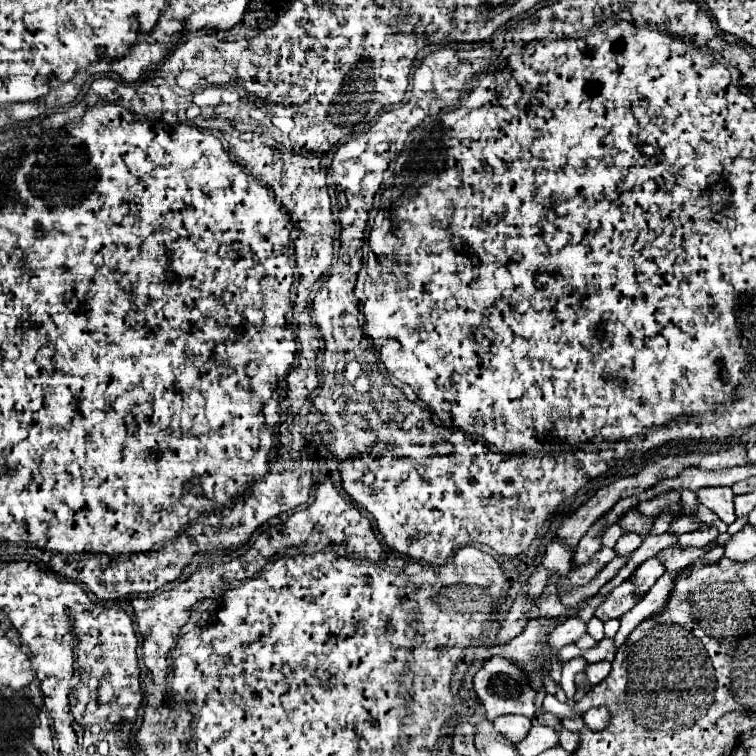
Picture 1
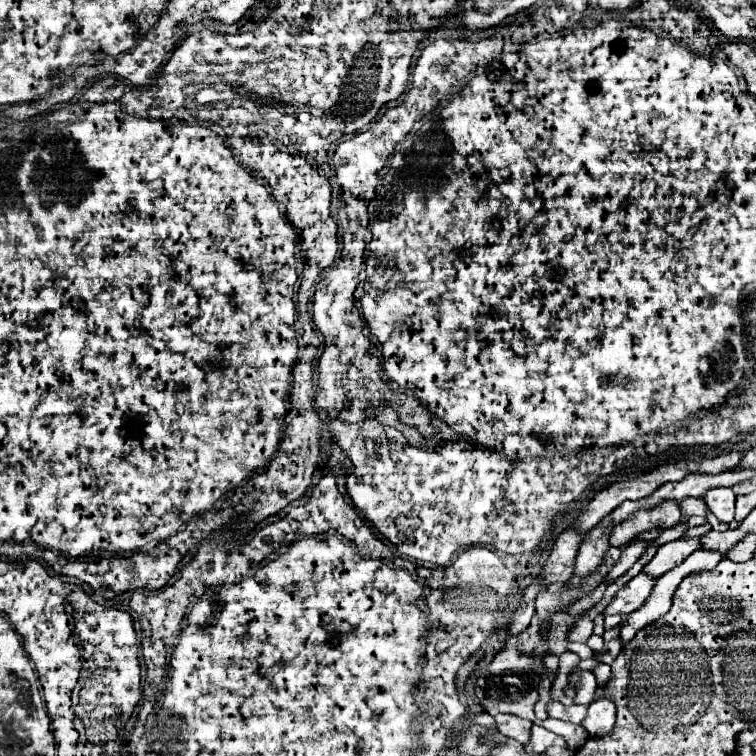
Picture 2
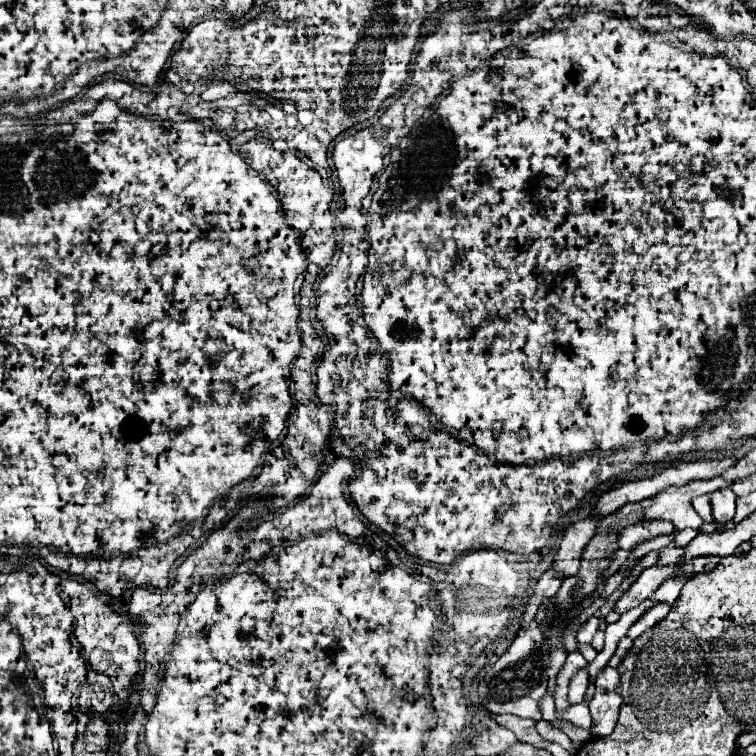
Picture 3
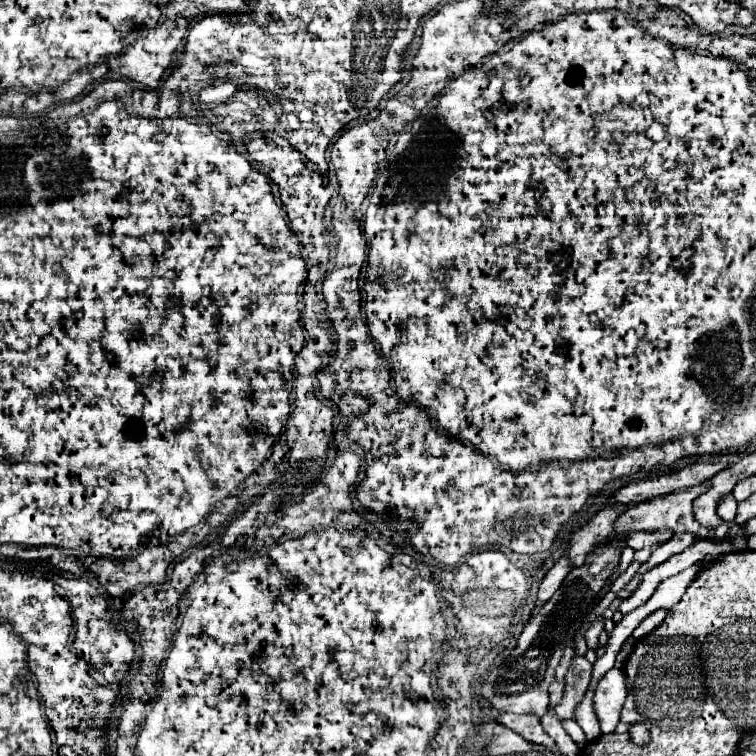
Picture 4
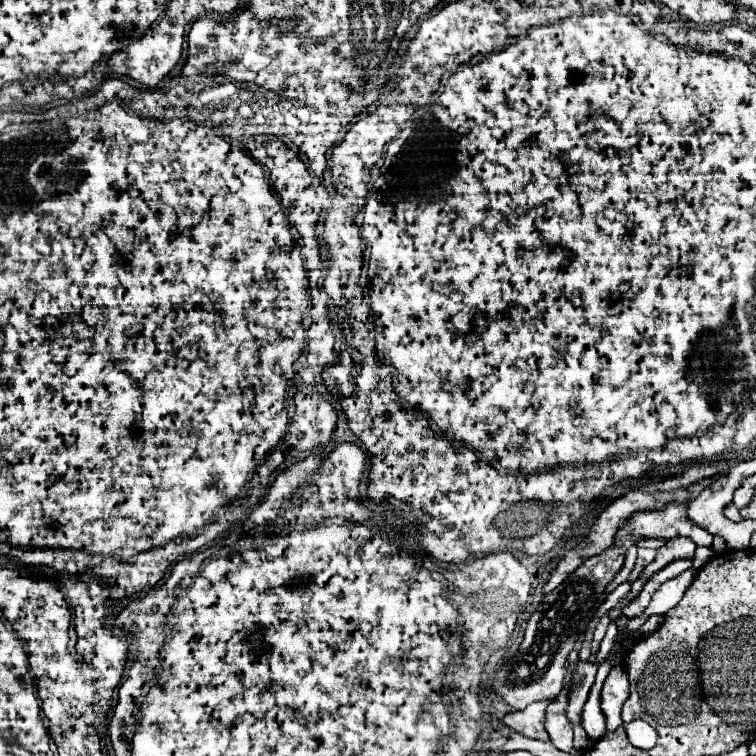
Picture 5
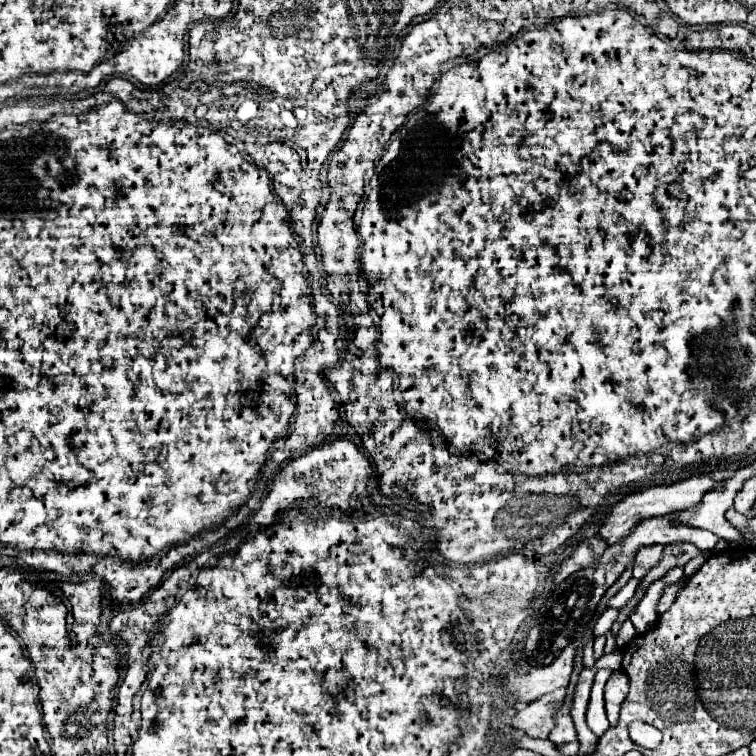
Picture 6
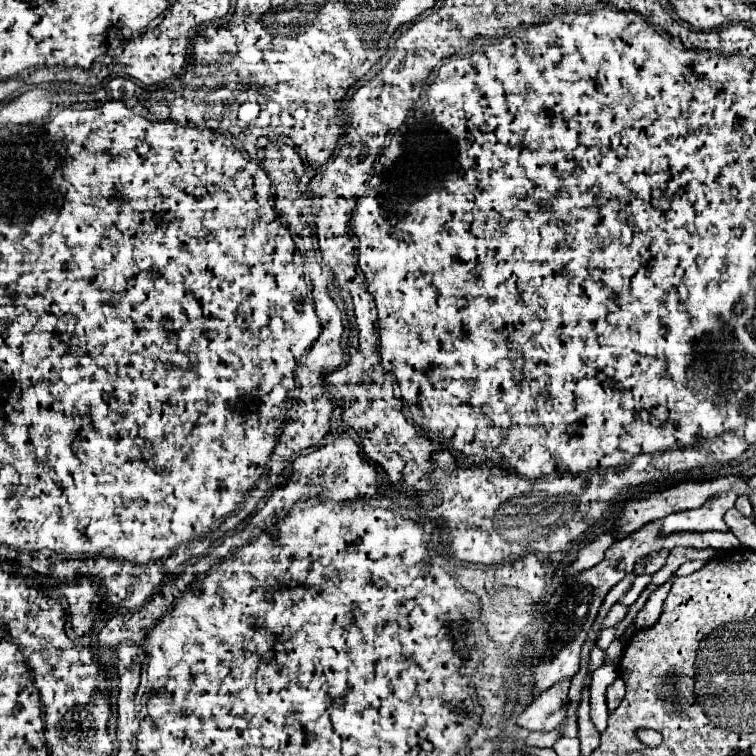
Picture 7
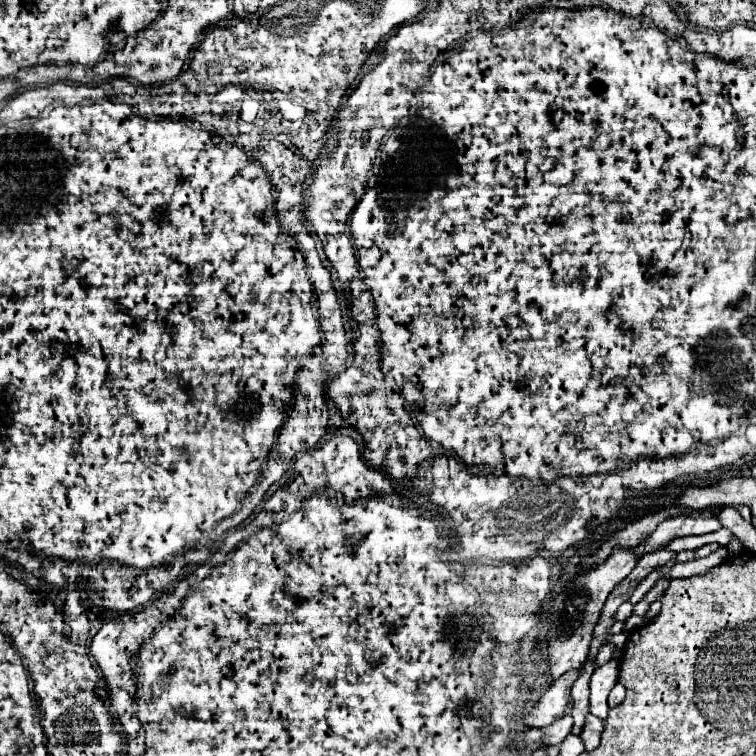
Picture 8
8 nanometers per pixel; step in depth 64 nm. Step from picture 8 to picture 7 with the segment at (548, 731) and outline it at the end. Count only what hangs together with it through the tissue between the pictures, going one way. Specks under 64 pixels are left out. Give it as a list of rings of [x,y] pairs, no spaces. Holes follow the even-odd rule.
[[[560,728],[548,732],[548,734],[532,732],[532,734],[528,734],[528,738],[524,738],[524,744],[526,746],[534,746],[534,748],[550,748],[558,740],[558,734],[560,734]]]

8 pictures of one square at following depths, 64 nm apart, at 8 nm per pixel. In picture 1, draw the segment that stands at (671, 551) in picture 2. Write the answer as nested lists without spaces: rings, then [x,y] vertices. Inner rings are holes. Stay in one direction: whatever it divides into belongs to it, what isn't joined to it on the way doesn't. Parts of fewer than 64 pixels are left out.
[[[712,526],[706,530],[696,530],[694,532],[685,533],[679,536],[675,543],[682,548],[697,547],[702,548],[711,543],[718,536],[718,530]],[[650,558],[646,562],[642,562],[634,574],[630,576],[630,582],[636,584],[636,596],[644,598],[648,594],[648,590],[654,586],[654,582],[666,572],[666,568],[662,564],[658,564],[658,558]]]

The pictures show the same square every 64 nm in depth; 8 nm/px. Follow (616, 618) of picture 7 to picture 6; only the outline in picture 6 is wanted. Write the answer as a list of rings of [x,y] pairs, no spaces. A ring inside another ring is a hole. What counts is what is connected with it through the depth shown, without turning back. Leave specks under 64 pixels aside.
[[[608,608],[608,610],[600,616],[600,620],[596,622],[594,636],[602,636],[602,634],[606,634],[606,632],[612,628],[612,624],[614,624],[616,618],[618,618],[618,610],[616,610],[616,608]]]

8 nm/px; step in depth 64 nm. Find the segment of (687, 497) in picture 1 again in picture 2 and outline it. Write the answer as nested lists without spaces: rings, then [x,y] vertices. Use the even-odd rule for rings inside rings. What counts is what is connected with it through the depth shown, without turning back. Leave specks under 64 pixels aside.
[[[690,496],[682,500],[680,508],[682,508],[684,516],[706,516],[706,512],[708,512],[702,498],[690,498]]]

